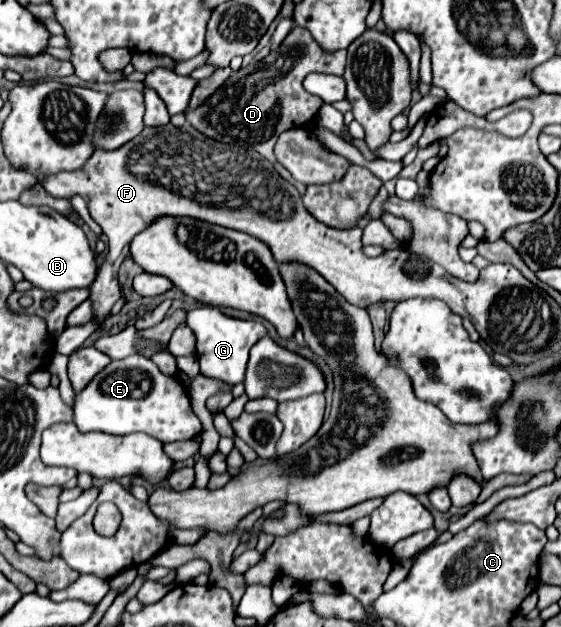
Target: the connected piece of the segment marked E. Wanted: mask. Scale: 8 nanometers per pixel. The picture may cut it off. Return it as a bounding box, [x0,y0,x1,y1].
[74,355,202,443]

